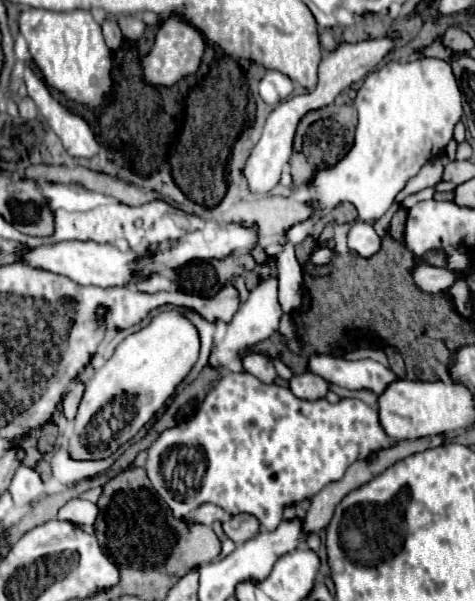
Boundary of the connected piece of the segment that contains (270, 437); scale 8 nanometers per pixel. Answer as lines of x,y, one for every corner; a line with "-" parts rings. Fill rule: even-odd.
229,373
225,377
221,377
213,387
211,391
207,393
205,401
201,403
199,411
195,417
191,417
189,421
185,423
179,423
171,429
165,429
159,439
147,449
147,475
151,477
151,483
153,483
153,489
155,493
159,493
159,497
171,507
173,515
175,517
187,517
193,509
197,509
201,503
205,501
211,501
219,507
223,507
227,513
235,515
235,513
251,513
259,519
259,525
261,529
267,529
267,531
273,531
279,521
281,521
281,513
283,513
283,507
289,505
289,503
299,503
301,499
305,497
313,497
315,493
319,493
327,483
331,481
337,481
339,477
343,477
343,473
347,471
347,467
351,463
355,463
359,457
369,457
371,453
375,453
375,449
381,449
381,447
387,447
391,445
391,437
387,437
383,433
383,429
379,429
379,419
377,419
377,413
373,407
369,407
367,403
359,401
359,399
341,399
337,403
329,403
327,399
315,399
315,401
305,401
305,399
299,399
291,393
289,387
283,387
283,385
277,385
277,383
263,383
259,381
255,375
251,373

